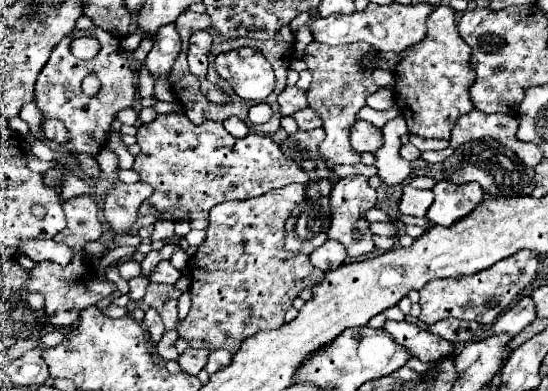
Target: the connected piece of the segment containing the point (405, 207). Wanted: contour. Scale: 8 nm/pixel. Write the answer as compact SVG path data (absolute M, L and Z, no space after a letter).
M405 186L401 202L399 202L399 212L423 218L431 204L433 204L433 192L431 190L415 190L411 186Z

